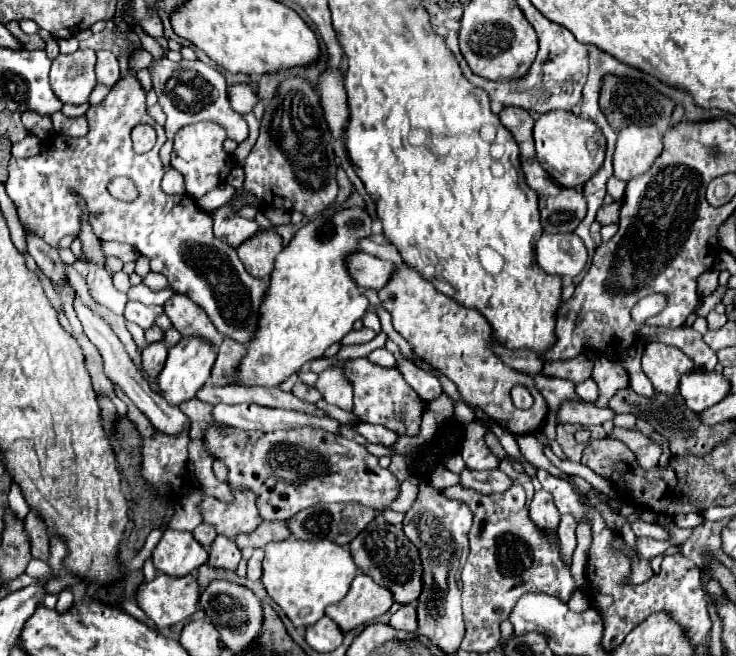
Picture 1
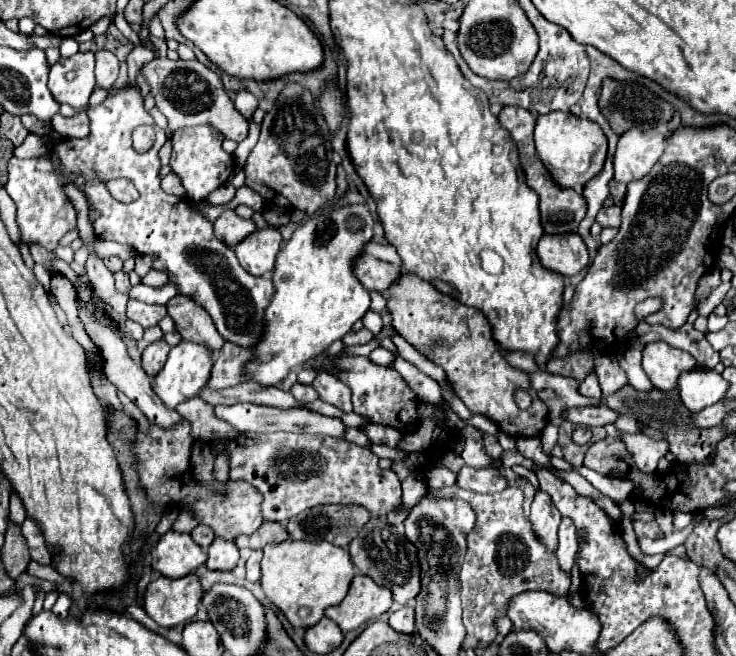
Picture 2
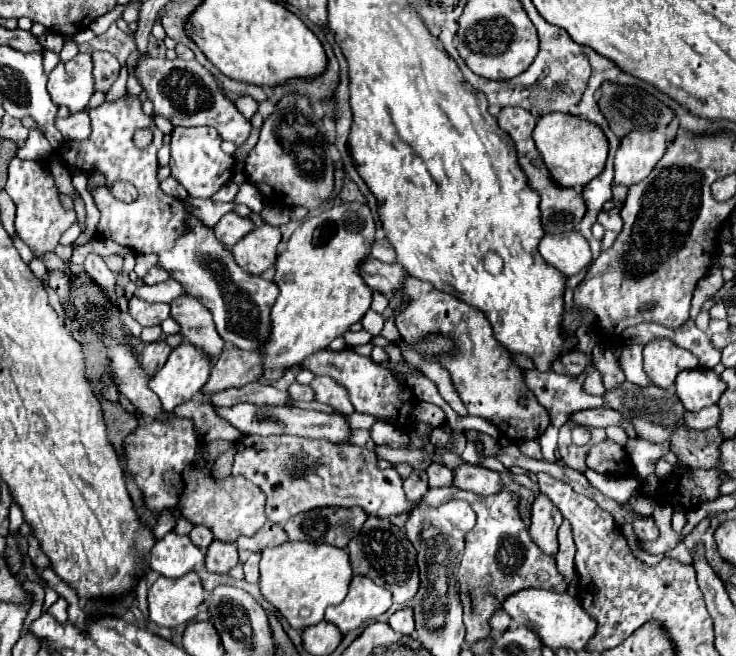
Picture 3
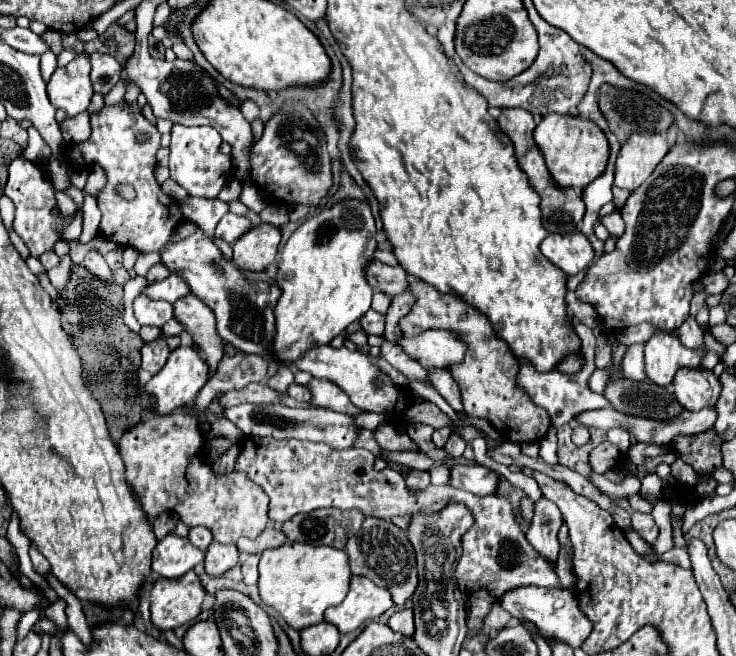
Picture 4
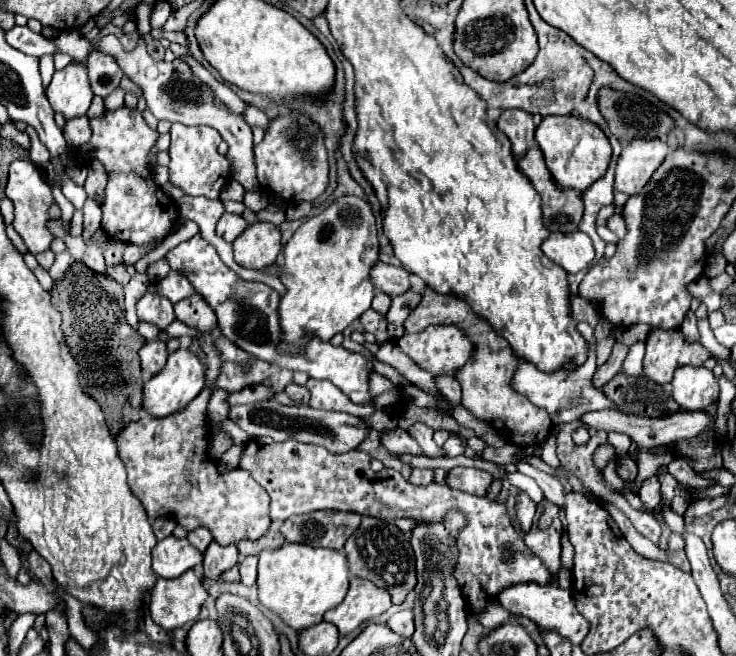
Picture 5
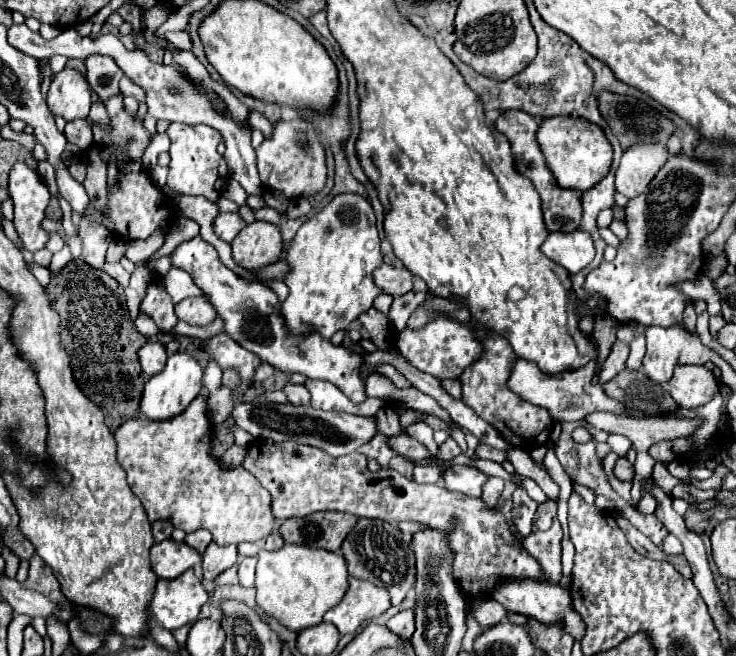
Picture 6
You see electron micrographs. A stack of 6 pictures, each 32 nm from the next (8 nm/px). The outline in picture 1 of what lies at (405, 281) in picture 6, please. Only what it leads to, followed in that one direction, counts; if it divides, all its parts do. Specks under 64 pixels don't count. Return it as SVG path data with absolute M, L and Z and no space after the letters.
M362 250L350 252L346 264L348 264L348 272L350 272L352 280L356 280L356 284L360 284L360 288L370 288L370 290L380 290L382 286L386 286L388 278L394 272L392 262L380 260Z

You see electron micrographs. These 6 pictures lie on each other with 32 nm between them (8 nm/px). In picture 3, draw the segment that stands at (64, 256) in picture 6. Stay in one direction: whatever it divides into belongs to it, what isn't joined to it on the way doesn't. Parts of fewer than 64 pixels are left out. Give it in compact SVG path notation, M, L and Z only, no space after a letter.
M61 270L49 271L49 286L53 288L59 296L59 301L65 310L66 314L73 318L77 313L76 307L71 304L70 296L70 284L71 280L69 276Z

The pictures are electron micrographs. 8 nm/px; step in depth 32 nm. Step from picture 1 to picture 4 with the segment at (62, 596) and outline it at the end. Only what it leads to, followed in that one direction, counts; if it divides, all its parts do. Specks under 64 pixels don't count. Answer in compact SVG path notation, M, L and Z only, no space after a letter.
M56 600L54 604L50 604L46 610L44 610L44 614L48 614L48 618L56 624L56 626L60 626L62 630L68 626L66 624L66 602L64 600Z

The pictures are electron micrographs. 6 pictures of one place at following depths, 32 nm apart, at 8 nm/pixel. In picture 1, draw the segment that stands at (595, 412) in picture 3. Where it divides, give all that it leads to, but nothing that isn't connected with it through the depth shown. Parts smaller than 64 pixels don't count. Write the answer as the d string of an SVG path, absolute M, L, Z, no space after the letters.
M566 402L564 406L558 408L558 424L582 424L582 426L592 426L592 424L602 424L604 420L612 420L614 412L610 408L596 408L594 404L588 402Z

